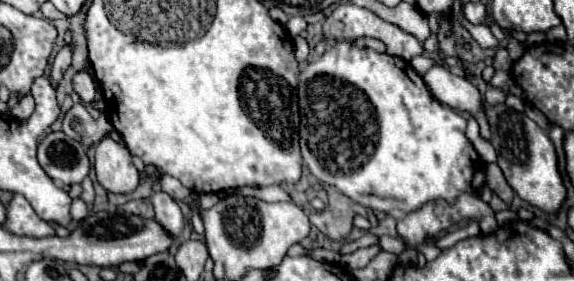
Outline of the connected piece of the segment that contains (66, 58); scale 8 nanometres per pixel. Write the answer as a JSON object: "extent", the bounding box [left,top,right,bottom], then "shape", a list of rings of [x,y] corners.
{"extent":[50,44,74,88],"shape":[[[68,44],[68,46],[64,46],[64,48],[56,54],[56,58],[54,58],[54,62],[52,62],[52,72],[50,72],[50,84],[52,84],[52,88],[58,88],[64,70],[70,66],[72,50],[74,50],[74,44]]]}

